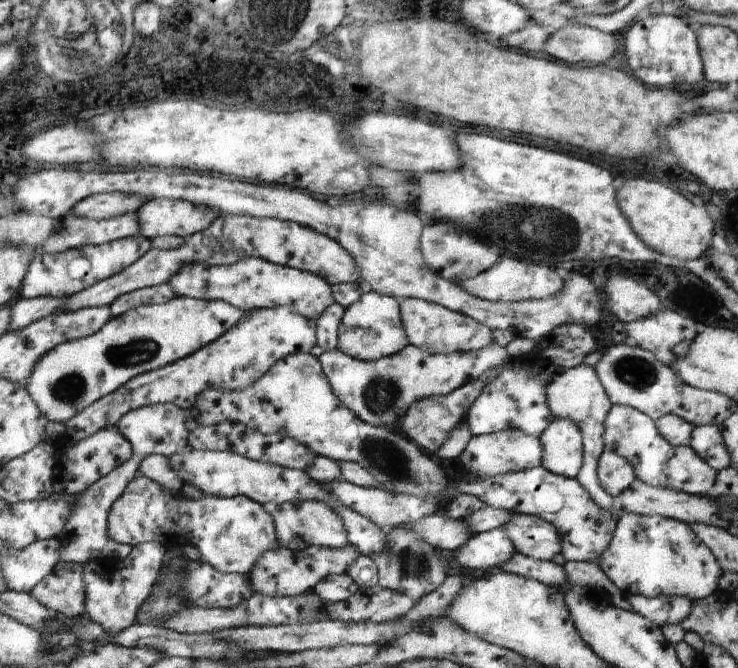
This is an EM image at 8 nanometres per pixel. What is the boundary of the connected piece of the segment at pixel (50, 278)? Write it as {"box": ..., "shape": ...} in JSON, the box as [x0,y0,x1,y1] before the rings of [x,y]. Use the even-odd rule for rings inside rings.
{"box":[20,234,152,299],"shape":[[[138,234],[105,245],[86,245],[56,254],[44,253],[39,250],[25,278],[25,284],[20,290],[20,297],[35,299],[54,296],[64,299],[128,269],[133,262],[144,257],[151,248],[152,240]]]}

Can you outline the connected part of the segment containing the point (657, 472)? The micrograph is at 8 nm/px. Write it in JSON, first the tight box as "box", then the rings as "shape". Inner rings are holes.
{"box":[605,405,718,495],"shape":[[[613,405],[605,420],[605,451],[612,451],[624,457],[636,471],[637,480],[650,486],[684,491],[692,495],[712,493],[718,470],[714,470],[690,446],[674,446],[657,429],[655,420],[634,407]]]}

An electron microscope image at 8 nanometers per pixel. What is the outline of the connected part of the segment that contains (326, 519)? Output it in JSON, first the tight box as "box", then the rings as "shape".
{"box":[266,500,351,550],"shape":[[[308,500],[306,502],[286,502],[282,505],[270,504],[266,511],[274,518],[274,529],[280,547],[287,550],[301,550],[304,546],[320,546],[322,548],[344,548],[351,546],[348,531],[341,516],[326,506],[324,502]]]}

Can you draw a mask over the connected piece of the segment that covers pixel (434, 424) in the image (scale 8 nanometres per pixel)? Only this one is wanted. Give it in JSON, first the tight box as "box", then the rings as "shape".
{"box":[400,379,485,454],"shape":[[[474,379],[449,395],[433,396],[413,402],[407,408],[405,416],[400,420],[404,434],[413,438],[414,442],[417,442],[418,446],[422,447],[422,450],[426,450],[430,454],[436,454],[441,446],[445,444],[449,434],[453,432],[453,428],[466,422],[468,410],[472,408],[473,402],[481,396],[485,384],[480,379]]]}

